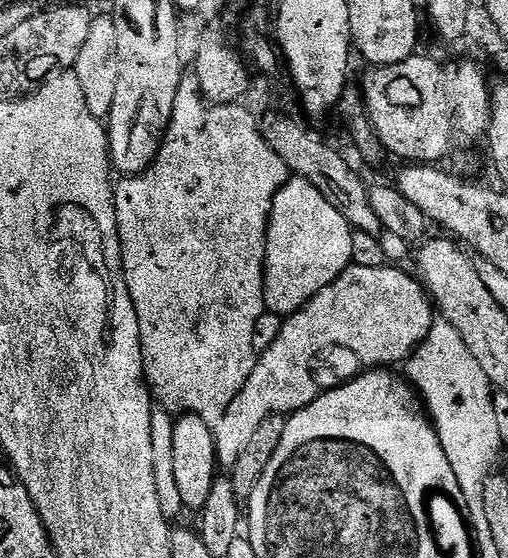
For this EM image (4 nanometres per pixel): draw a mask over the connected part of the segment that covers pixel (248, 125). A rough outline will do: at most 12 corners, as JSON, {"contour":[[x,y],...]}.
{"contour":[[182,75],[116,181],[158,405],[216,426],[259,353],[290,179],[241,102]]}

